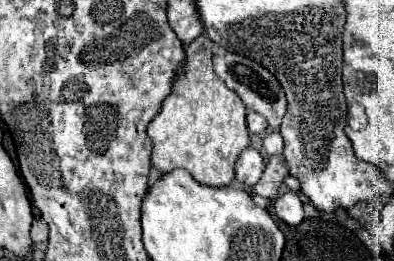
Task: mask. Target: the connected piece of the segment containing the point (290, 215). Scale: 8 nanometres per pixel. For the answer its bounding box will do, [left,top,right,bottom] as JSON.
[273,191,303,225]

